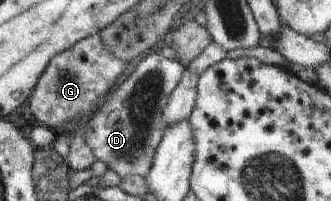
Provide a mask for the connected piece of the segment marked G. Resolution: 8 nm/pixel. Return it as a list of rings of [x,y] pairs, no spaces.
[[[99,34],[90,35],[51,59],[31,92],[28,98],[30,112],[36,120],[44,122],[48,127],[63,126],[67,129],[66,134],[71,144],[69,154],[64,160],[72,173],[90,168],[96,160],[91,148],[86,144],[86,139],[83,138],[83,130],[89,125],[91,116],[105,101],[105,96],[111,92],[111,87],[125,68],[125,62],[118,60],[106,50]]]

